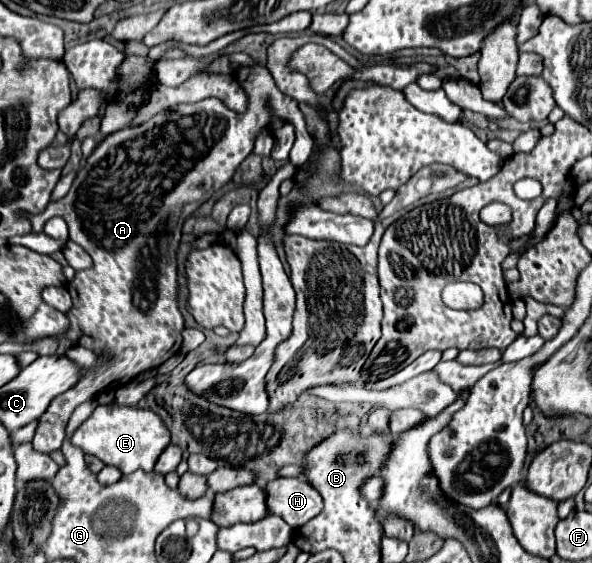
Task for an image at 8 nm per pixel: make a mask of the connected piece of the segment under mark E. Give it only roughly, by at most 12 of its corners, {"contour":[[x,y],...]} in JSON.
{"contour":[[99,405],[71,443],[117,467],[149,473],[169,445],[159,415]]}

